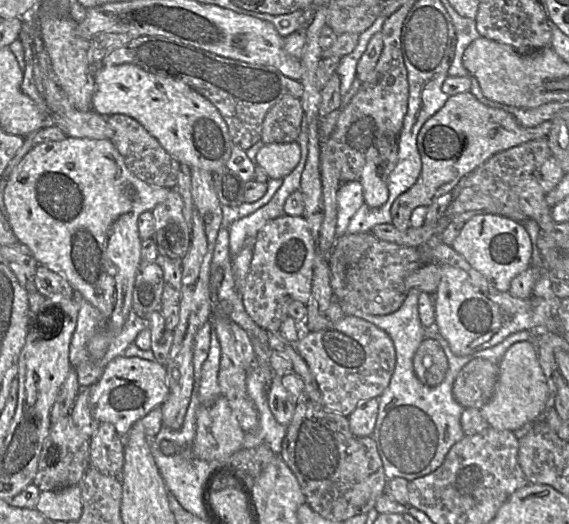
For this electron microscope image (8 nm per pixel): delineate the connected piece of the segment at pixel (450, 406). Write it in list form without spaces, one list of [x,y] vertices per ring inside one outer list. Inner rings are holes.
[[[410,289],[401,307],[390,314],[367,314],[347,302],[339,302],[345,315],[364,319],[384,330],[392,339],[396,352],[396,365],[388,387],[379,397],[379,409],[371,438],[375,441],[387,480],[404,478],[408,481],[426,476],[440,467],[451,449],[465,435],[460,419],[464,411],[453,397],[452,388],[456,376],[462,367],[474,358],[484,358],[499,362],[506,350],[514,343],[533,340],[534,332],[522,330],[513,333],[500,343],[466,356],[456,356],[447,341],[434,328],[424,328],[421,324],[418,302],[420,290]],[[424,337],[438,341],[448,362],[444,380],[435,387],[424,385],[413,369],[414,354]]]

